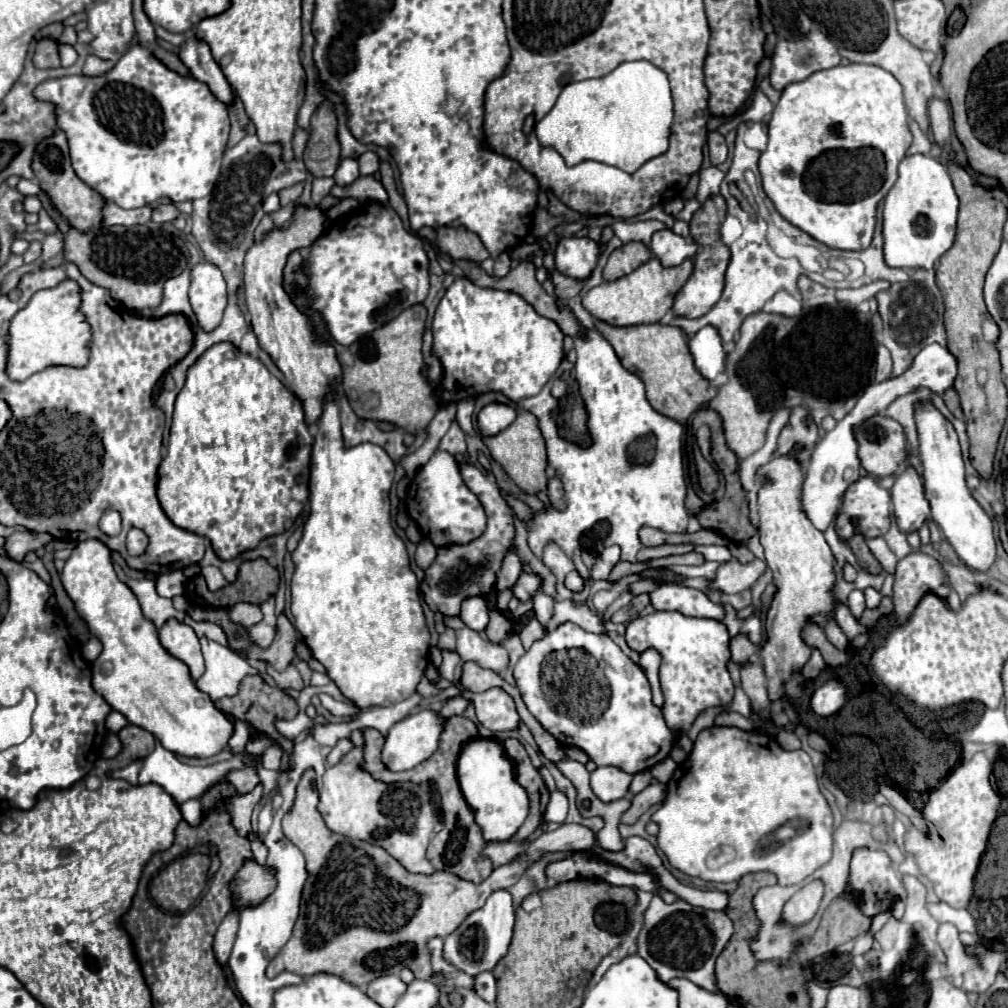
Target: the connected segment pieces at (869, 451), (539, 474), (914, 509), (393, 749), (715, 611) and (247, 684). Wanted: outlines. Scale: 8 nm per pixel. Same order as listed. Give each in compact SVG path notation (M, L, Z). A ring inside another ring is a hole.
M875 415L857 429L859 459L863 469L875 477L895 475L899 465L907 461L907 437L903 427L885 417Z
M517 409L517 419L503 429L501 433L493 437L483 437L483 443L487 445L491 457L505 469L505 473L511 477L511 481L523 489L529 495L535 495L547 487L547 453L545 453L545 441L537 425L537 417L525 409Z
M907 467L901 475L895 477L891 499L897 525L903 533L919 531L921 525L929 519L929 503L925 499L925 489L921 477L913 467Z
M423 709L415 715L409 715L409 717L401 719L387 733L387 741L385 741L385 747L383 747L383 763L391 771L413 769L415 765L423 763L425 759L429 759L437 751L439 735L443 731L443 725L445 725L445 719L437 711L431 711L431 709Z
M677 583L661 585L651 593L651 605L659 611L675 609L683 615L691 617L707 617L721 621L725 617L725 607L721 603L713 603L703 591L683 587Z
M247 675L245 679L241 679L241 685L239 685L239 693L233 695L233 697L225 697L225 699L219 699L215 701L215 707L219 711L223 711L225 715L233 715L237 719L243 719L247 723L253 725L253 729L257 733L267 733L271 739L275 739L285 751L291 751L293 749L293 743L285 737L281 737L275 727L273 727L273 721L275 719L293 719L299 711L297 707L297 701L287 695L283 689L277 689L277 687L269 687L261 675Z

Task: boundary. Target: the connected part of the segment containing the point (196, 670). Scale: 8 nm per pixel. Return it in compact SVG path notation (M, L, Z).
M167 619L159 629L159 641L175 659L183 661L189 667L193 679L199 679L203 675L205 665L199 647L199 637L189 625L177 619Z

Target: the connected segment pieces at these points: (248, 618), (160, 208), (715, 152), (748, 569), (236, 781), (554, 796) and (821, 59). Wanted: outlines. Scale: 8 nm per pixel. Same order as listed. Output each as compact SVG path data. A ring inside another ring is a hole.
M237 603L229 609L229 619L233 619L233 623L237 623L237 625L251 627L257 621L261 621L261 617L263 617L261 609L251 603Z
M173 203L157 205L157 207L153 209L151 221L155 221L155 223L165 223L165 221L173 221L173 219L177 219L177 215L179 215L179 211L177 211L177 207L175 207Z
M713 131L713 133L708 133L707 137L707 146L711 164L718 166L724 163L725 159L727 159L727 145L725 145L723 135L719 135L717 131Z
M731 559L729 563L723 563L719 567L713 587L725 593L739 593L743 589L749 589L765 569L767 569L767 563L763 559L755 559L745 565L739 563L737 559Z
M247 767L247 769L235 769L235 771L229 771L221 781L227 781L235 787L237 795L245 795L249 791L255 789L255 785L259 783L257 779L257 773L255 773L255 767Z
M555 789L551 791L551 799L549 799L549 805L547 805L547 813L543 815L545 821L555 821L555 823L563 823L565 821L565 809L567 809L569 801L567 801L567 795L563 789Z
M813 31L797 41L779 39L771 57L773 69L769 79L777 91L783 91L789 83L803 81L815 71L831 69L839 65L839 61L841 57L835 45L819 31Z

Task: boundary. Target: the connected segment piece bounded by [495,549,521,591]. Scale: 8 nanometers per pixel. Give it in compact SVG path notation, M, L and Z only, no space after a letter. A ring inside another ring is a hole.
M511 549L511 551L507 553L505 561L503 561L503 567L501 567L501 573L499 573L499 579L497 579L495 589L497 589L497 591L511 589L513 583L517 581L517 577L519 577L519 573L521 573L521 563L519 563L519 559L517 559L517 555L515 555L515 549Z

